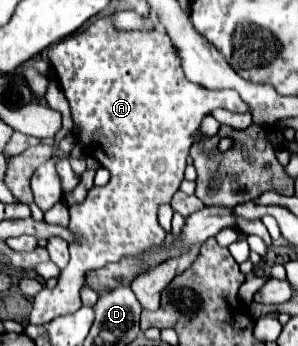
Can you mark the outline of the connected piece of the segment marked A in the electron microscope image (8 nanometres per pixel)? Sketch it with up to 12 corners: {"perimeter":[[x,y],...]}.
{"perimeter":[[110,16],[50,46],[106,186],[28,324],[81,308],[88,272],[158,246],[202,120],[249,112],[182,74],[162,30]]}

